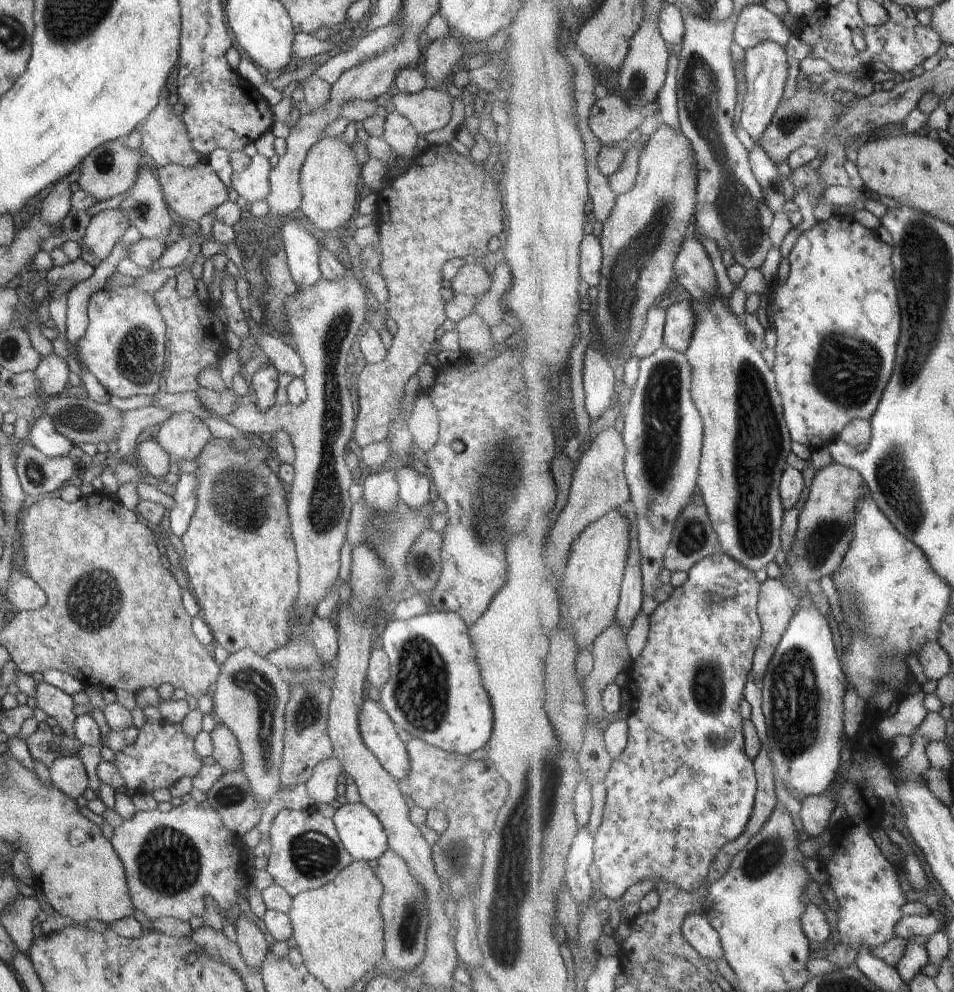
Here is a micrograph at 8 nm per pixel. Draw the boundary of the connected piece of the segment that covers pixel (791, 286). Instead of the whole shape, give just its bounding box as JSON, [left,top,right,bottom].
[772,214,904,451]

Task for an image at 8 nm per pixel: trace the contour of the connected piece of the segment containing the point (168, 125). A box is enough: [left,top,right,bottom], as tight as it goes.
[137,89,207,169]

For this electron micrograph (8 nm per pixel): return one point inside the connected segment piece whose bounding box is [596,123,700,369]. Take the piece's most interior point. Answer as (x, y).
(642, 239)

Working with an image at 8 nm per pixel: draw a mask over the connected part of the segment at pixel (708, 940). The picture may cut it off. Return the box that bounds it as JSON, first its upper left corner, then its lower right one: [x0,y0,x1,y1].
[683,914,725,961]

